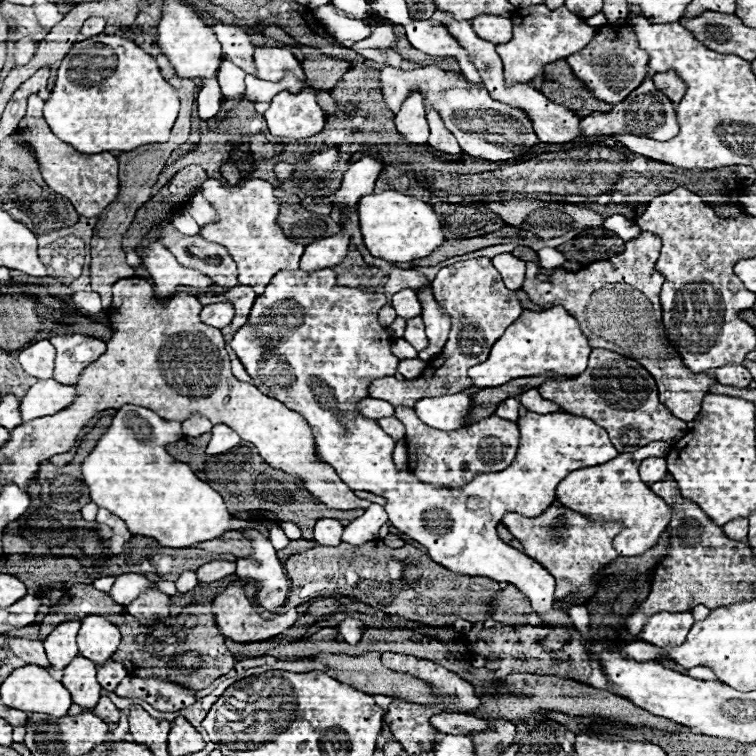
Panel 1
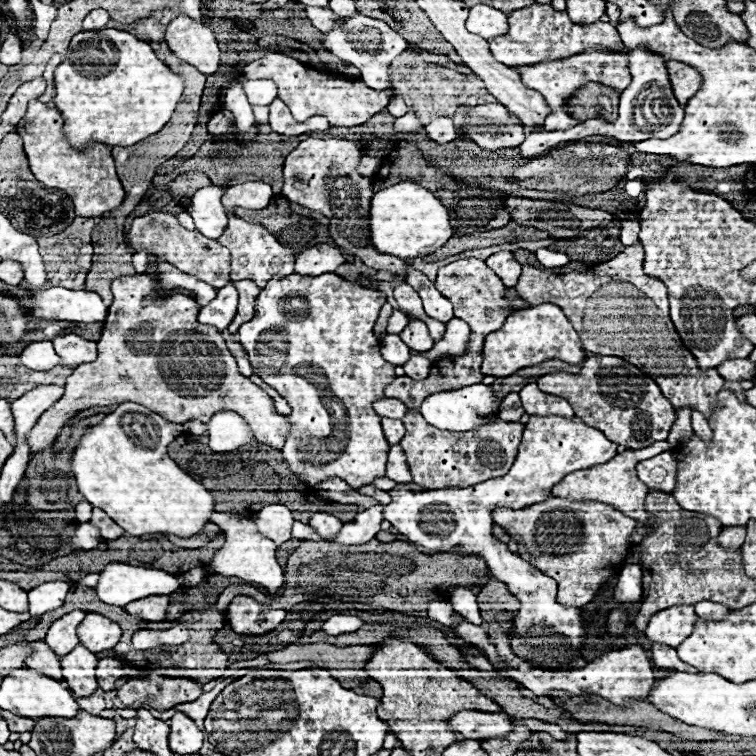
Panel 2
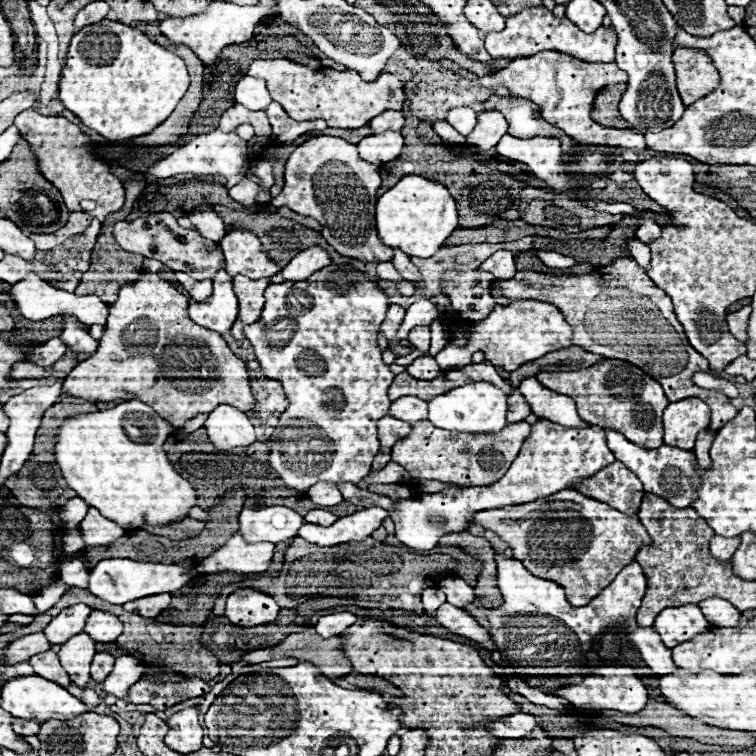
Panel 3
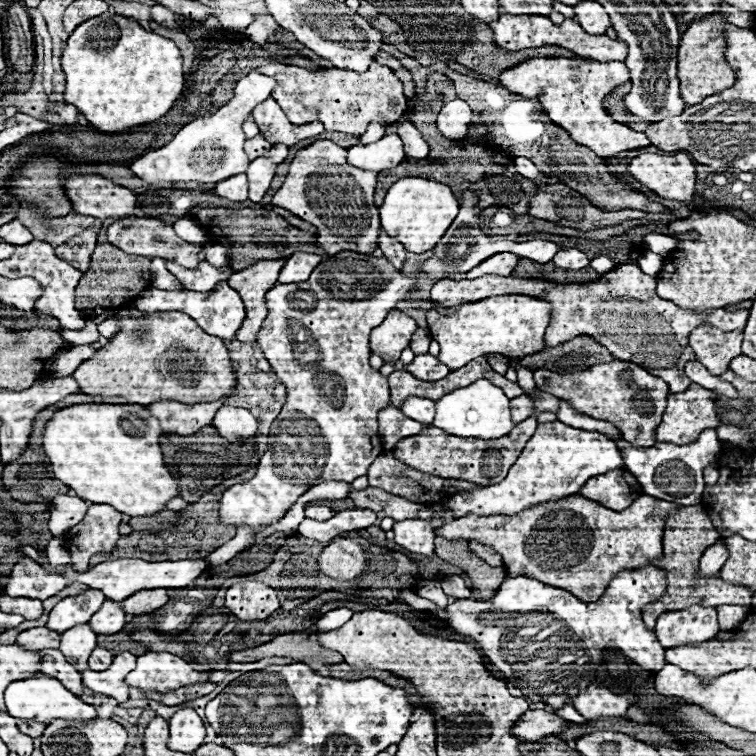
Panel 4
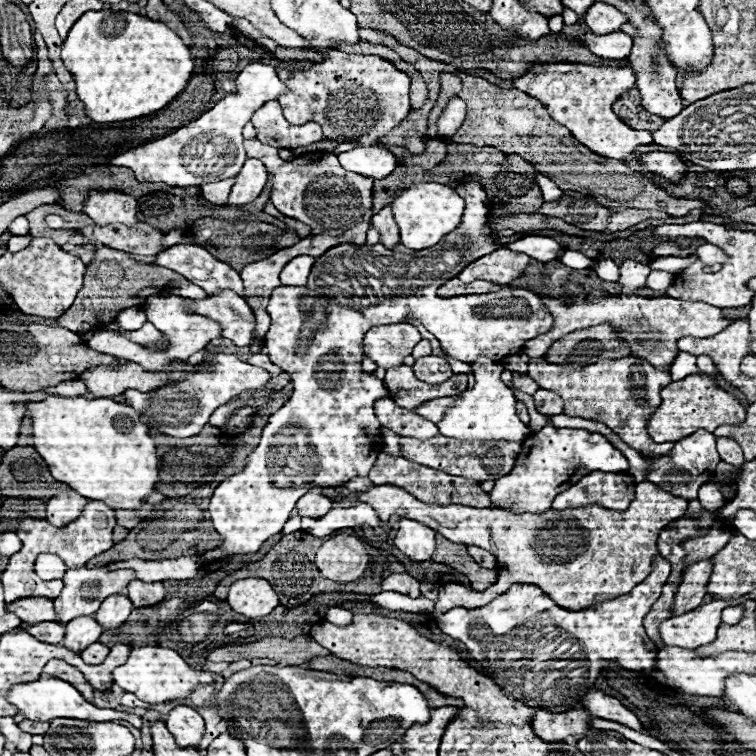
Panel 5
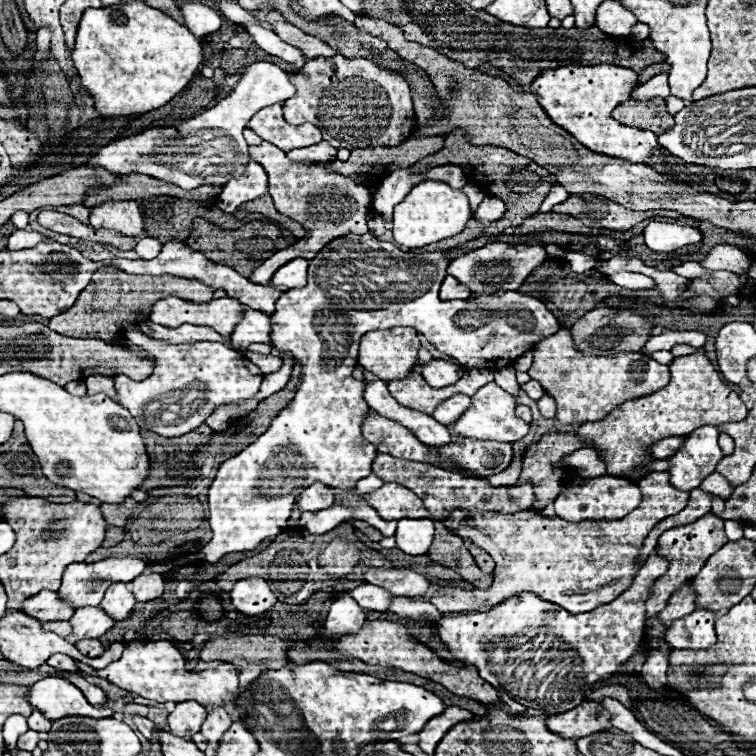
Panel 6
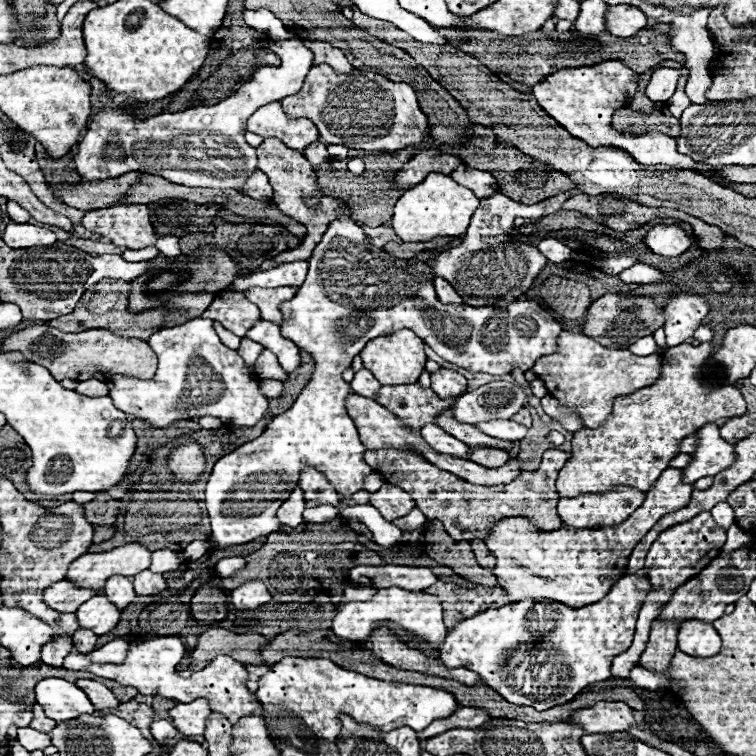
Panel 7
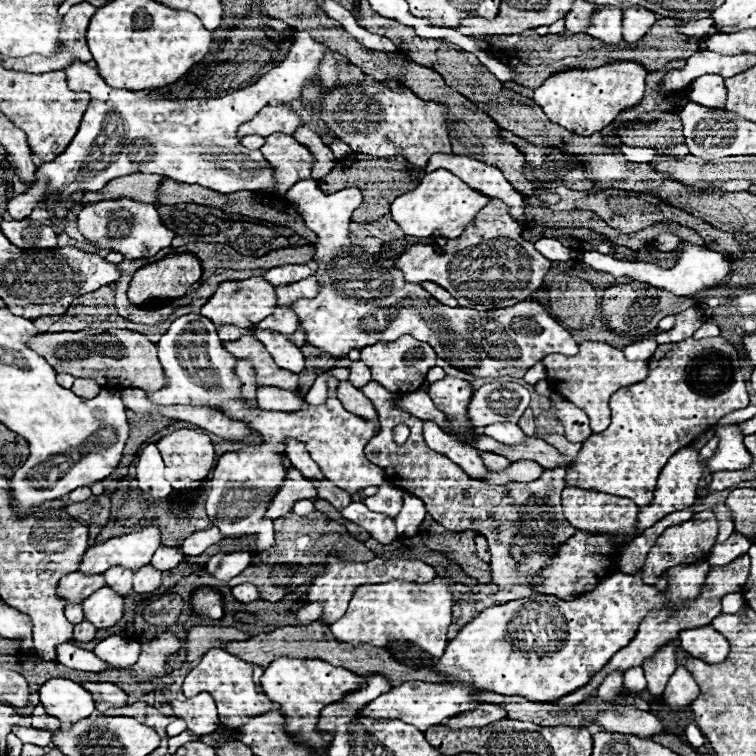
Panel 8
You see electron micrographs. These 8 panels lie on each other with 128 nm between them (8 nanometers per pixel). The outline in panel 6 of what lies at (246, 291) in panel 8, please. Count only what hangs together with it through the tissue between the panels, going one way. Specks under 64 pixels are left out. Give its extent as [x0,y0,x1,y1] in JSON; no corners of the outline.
[150,296,242,336]

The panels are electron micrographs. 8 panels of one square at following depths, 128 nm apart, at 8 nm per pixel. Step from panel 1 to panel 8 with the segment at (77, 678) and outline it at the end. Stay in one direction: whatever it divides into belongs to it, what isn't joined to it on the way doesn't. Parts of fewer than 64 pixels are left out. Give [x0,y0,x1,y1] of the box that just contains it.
[82,586,122,630]

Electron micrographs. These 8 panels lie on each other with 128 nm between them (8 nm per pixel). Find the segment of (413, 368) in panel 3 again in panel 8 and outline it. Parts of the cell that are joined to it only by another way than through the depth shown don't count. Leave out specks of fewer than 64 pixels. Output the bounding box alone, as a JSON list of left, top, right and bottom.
[430,376,472,422]

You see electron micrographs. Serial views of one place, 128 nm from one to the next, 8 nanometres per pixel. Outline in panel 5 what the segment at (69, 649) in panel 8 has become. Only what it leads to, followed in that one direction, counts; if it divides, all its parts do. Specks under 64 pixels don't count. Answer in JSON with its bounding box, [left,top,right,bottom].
[112,646,212,704]

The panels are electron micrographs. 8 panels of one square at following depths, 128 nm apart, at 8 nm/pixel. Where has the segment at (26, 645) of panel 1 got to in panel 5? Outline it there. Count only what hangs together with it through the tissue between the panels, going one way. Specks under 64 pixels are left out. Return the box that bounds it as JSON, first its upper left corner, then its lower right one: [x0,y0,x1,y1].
[44,660,92,700]

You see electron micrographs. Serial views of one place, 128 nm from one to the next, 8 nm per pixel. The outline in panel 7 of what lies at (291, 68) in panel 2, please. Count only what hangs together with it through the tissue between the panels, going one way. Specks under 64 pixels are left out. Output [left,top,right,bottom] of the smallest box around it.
[280,64,430,152]

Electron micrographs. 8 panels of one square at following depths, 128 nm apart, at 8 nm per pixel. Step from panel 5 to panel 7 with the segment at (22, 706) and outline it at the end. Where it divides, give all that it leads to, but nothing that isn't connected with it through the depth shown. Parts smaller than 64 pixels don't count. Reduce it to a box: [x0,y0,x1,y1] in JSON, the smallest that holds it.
[36,678,176,742]

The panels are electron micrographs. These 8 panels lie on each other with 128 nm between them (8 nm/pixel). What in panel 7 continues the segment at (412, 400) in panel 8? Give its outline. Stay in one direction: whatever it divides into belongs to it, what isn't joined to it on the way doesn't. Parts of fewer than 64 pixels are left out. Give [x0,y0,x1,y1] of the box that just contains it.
[436,410,512,450]

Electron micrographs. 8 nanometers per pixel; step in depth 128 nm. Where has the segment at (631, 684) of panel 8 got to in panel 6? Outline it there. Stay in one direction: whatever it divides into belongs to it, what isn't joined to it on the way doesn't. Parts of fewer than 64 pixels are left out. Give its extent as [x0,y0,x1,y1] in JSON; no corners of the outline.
[640,650,668,688]

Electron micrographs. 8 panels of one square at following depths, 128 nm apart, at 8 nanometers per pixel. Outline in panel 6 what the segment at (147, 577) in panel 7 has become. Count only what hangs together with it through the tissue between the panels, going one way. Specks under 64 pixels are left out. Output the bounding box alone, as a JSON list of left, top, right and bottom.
[130,574,164,602]

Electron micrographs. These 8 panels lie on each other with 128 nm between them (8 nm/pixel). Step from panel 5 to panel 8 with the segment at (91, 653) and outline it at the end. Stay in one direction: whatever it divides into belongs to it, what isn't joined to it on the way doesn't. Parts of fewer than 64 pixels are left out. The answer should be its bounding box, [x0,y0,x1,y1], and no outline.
[74,620,96,642]

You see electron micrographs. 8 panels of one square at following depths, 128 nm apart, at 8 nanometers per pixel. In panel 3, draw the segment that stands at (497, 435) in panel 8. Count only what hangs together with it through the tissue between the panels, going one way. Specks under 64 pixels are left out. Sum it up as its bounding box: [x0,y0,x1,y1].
[428,382,506,432]

